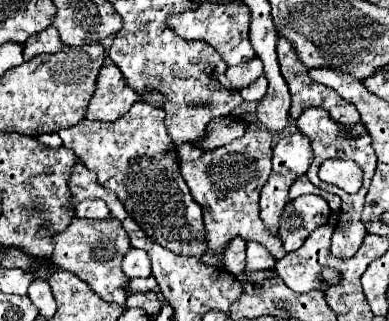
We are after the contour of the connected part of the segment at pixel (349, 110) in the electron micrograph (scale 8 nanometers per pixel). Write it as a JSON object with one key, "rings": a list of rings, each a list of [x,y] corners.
{"rings":[[[286,37],[278,39],[276,49],[278,49],[278,61],[280,61],[282,75],[284,75],[286,83],[288,83],[288,87],[290,87],[290,95],[292,95],[292,107],[290,107],[290,117],[292,119],[298,119],[302,115],[302,111],[308,109],[308,107],[322,107],[338,123],[346,123],[348,125],[348,123],[358,123],[360,121],[360,115],[358,115],[358,111],[356,111],[356,107],[352,103],[344,101],[336,91],[328,89],[326,85],[320,85],[320,83],[312,81],[312,77],[308,75],[308,67],[302,65],[302,61],[296,55],[296,49],[292,47],[292,43]]]}

